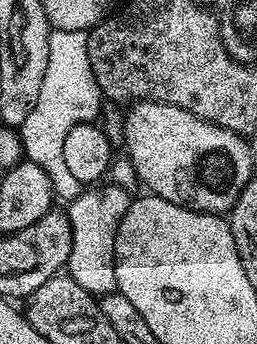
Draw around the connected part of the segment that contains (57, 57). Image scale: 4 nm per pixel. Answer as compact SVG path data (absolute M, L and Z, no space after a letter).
M53 28L47 42L47 74L43 74L43 86L35 110L31 110L27 125L27 159L39 166L51 178L53 195L58 201L74 200L83 185L67 170L63 158L63 144L71 128L96 121L97 111L103 105L103 97L91 70L91 58L87 58L88 35L79 30Z

